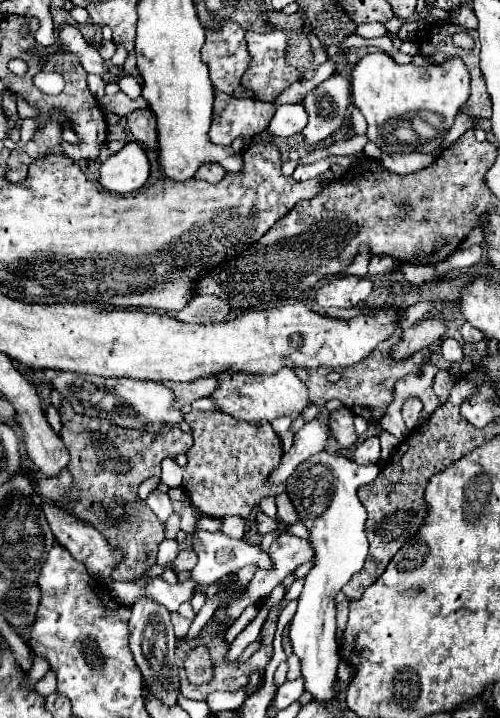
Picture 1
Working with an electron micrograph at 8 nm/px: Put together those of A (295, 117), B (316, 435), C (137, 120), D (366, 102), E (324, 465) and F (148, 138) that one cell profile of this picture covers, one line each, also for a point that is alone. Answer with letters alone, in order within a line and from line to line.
A
B
C F
D
E

